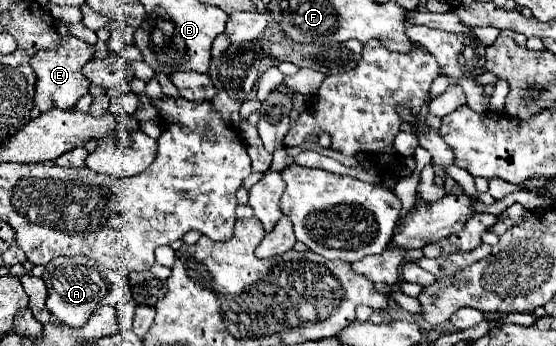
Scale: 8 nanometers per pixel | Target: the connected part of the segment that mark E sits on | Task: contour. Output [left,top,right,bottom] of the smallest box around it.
[32,34,94,112]

